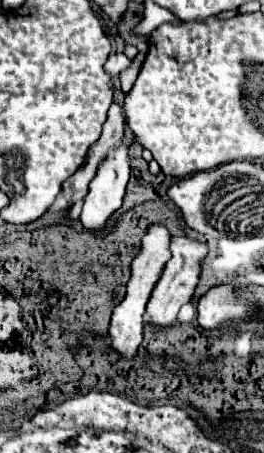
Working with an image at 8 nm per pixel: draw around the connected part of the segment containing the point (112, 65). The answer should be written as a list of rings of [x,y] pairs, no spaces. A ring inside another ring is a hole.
[[[112,53],[104,65],[104,69],[108,69],[108,73],[112,75],[112,79],[118,79],[118,75],[130,65],[130,59],[124,53]]]

